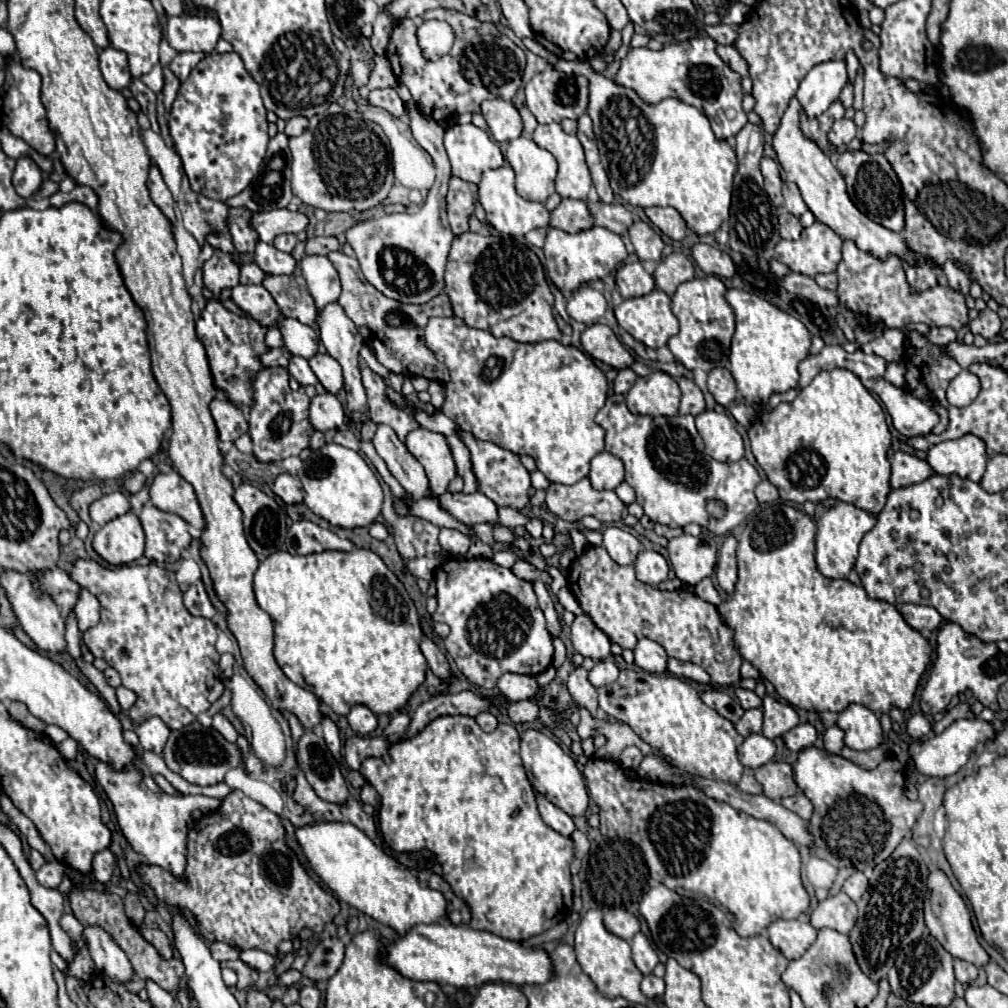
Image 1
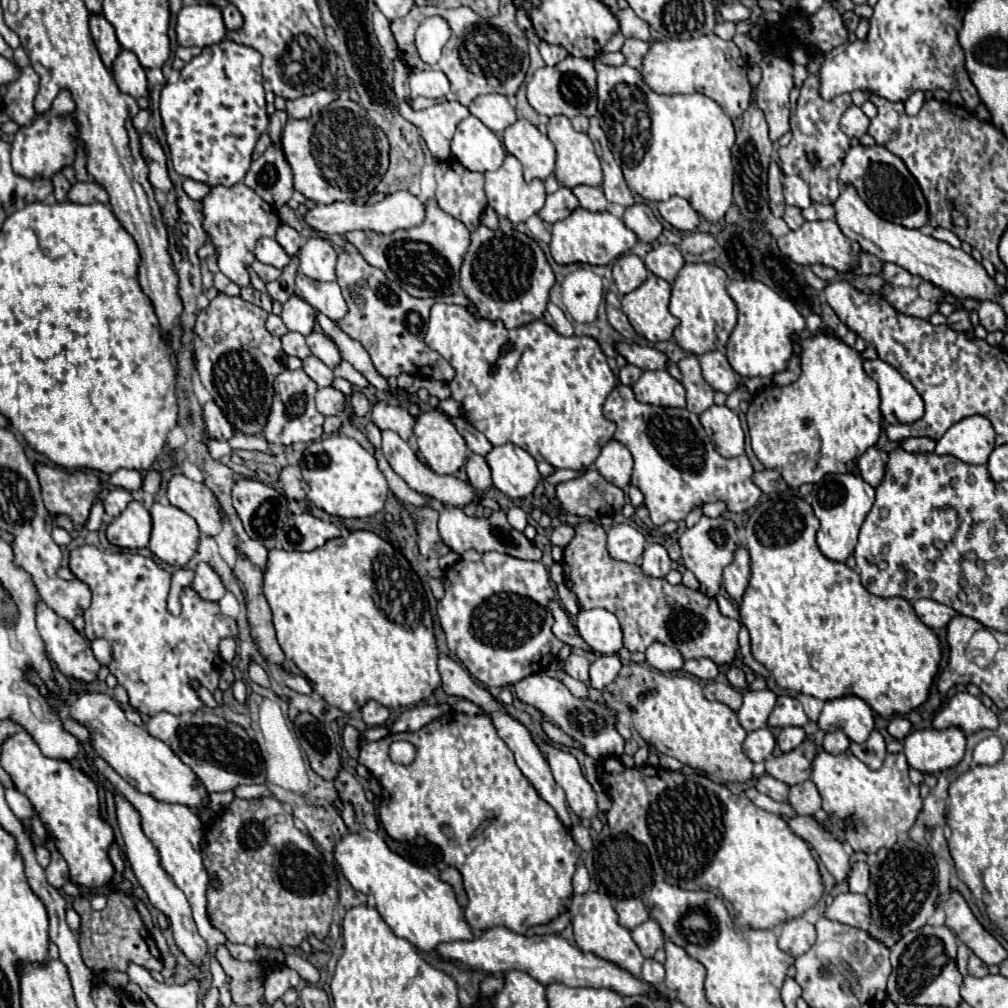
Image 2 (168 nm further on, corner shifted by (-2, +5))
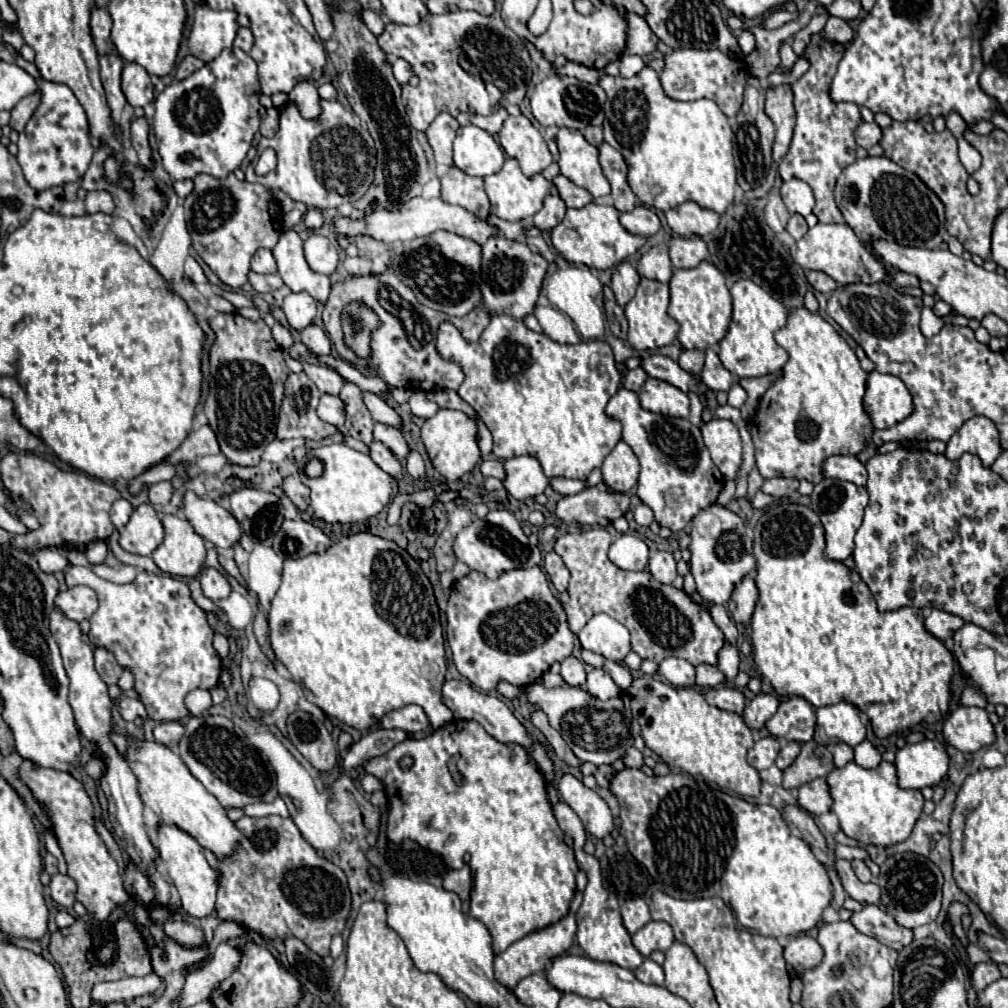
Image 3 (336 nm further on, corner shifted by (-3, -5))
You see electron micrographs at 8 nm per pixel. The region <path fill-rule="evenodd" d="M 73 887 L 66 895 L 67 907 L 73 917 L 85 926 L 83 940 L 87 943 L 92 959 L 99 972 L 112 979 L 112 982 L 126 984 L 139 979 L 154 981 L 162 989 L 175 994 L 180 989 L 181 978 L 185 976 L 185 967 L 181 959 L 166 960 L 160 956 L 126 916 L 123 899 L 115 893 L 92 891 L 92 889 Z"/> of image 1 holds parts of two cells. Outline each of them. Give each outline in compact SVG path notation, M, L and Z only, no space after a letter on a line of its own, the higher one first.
M73 887L66 895L67 907L68 909L72 907L70 912L73 913L73 917L85 927L97 926L105 929L130 959L136 979L154 981L162 989L175 994L180 989L181 978L185 976L185 967L181 959L166 960L160 956L157 949L142 937L139 928L134 926L133 921L126 916L123 899L119 895L105 891L92 891L89 888L83 890L81 891L80 887Z
M97 926L85 927L83 940L86 941L87 949L101 974L112 979L112 982L121 984L136 979L130 959L105 929Z

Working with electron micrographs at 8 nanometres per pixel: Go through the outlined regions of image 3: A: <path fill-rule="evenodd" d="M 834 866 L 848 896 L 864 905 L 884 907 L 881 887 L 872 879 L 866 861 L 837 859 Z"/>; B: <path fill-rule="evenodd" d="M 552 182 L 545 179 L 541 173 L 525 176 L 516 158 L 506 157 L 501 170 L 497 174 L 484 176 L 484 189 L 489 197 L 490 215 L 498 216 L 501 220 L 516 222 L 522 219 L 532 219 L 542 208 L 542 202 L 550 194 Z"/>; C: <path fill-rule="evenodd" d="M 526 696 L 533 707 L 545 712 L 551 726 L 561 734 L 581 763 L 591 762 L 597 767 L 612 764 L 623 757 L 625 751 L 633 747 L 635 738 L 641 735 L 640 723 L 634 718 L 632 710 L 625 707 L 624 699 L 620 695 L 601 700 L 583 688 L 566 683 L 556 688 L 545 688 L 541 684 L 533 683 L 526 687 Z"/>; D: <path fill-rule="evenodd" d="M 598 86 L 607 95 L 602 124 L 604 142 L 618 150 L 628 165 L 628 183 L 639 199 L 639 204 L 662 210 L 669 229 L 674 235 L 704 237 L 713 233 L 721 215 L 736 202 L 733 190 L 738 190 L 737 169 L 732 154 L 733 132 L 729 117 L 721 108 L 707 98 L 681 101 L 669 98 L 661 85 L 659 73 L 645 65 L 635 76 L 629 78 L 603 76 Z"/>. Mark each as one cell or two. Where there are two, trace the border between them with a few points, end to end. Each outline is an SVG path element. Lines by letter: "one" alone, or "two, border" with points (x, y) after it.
A: two, border (850, 861), (850, 868), (862, 881), (873, 880)
B: one
C: one
D: two, border (664, 212), (682, 201), (690, 199), (700, 205), (713, 209), (720, 215)

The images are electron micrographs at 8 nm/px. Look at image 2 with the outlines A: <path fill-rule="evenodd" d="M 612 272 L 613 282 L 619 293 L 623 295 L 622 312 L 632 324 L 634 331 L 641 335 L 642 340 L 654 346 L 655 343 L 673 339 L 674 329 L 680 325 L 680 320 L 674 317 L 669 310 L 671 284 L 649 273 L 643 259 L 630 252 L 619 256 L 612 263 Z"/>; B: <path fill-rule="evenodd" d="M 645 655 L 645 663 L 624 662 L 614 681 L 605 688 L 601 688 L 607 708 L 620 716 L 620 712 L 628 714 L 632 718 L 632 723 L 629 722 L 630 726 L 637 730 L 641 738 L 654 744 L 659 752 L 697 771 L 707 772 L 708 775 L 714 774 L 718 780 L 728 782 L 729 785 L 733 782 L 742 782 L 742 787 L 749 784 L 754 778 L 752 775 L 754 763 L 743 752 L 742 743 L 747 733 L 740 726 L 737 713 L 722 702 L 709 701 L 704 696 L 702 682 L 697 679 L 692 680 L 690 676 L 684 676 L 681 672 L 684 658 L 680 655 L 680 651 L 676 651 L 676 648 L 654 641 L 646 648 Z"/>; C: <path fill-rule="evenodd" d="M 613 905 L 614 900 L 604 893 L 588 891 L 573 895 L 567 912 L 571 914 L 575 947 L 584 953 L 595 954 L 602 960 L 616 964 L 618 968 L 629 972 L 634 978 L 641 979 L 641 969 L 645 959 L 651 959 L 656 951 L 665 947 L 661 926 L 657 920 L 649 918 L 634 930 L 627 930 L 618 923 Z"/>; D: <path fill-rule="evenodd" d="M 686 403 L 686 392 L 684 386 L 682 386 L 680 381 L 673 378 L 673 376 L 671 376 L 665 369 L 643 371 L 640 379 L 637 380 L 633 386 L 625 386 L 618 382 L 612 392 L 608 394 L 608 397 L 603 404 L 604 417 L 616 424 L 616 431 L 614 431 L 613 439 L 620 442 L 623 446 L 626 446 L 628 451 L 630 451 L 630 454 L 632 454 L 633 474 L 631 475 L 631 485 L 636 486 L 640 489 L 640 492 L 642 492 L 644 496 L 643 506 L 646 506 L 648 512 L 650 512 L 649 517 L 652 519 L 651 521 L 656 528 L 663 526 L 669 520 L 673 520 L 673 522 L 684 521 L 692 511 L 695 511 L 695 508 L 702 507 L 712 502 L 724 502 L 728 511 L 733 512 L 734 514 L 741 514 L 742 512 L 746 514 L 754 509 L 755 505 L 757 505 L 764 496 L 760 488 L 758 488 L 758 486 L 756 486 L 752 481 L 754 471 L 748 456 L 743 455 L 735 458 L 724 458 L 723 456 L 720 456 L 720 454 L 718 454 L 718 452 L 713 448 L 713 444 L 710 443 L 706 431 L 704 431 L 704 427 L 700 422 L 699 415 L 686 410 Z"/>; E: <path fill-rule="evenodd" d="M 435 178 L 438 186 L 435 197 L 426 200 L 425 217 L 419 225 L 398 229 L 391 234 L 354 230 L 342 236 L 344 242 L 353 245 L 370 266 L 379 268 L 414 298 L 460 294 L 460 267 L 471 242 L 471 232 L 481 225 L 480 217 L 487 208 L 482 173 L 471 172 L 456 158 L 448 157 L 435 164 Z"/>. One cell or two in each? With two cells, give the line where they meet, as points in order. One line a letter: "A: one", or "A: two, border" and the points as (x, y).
A: two, border (649, 273), (640, 285), (623, 295)
B: two, border (644, 663), (662, 672), (680, 672)
C: two, border (631, 931), (631, 939), (645, 958)
D: two, border (631, 386), (634, 396), (640, 401), (684, 408)
E: two, border (435, 197), (437, 204), (449, 215), (455, 217), (470, 232)

